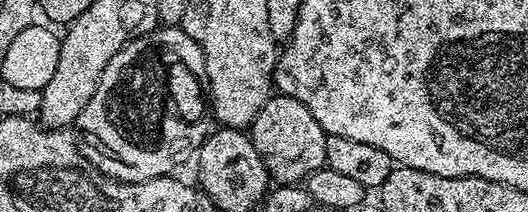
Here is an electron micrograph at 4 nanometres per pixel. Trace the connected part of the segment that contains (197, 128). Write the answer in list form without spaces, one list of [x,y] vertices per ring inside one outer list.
[[[162,25],[155,30],[149,31],[146,35],[140,35],[137,39],[130,40],[125,47],[120,49],[120,53],[116,53],[116,57],[112,57],[112,61],[108,61],[108,69],[104,69],[104,73],[100,77],[100,85],[96,85],[96,93],[92,93],[92,101],[88,101],[88,105],[84,105],[84,109],[78,115],[76,131],[79,131],[77,131],[77,134],[80,136],[82,156],[100,174],[121,183],[143,183],[149,179],[161,179],[169,176],[171,173],[177,172],[174,170],[189,155],[191,158],[197,152],[198,148],[206,142],[208,134],[206,115],[208,119],[208,87],[206,84],[204,53],[200,49],[200,45],[196,41],[192,41],[192,37],[188,37],[188,33],[182,31],[181,26],[165,27],[165,25]]]

